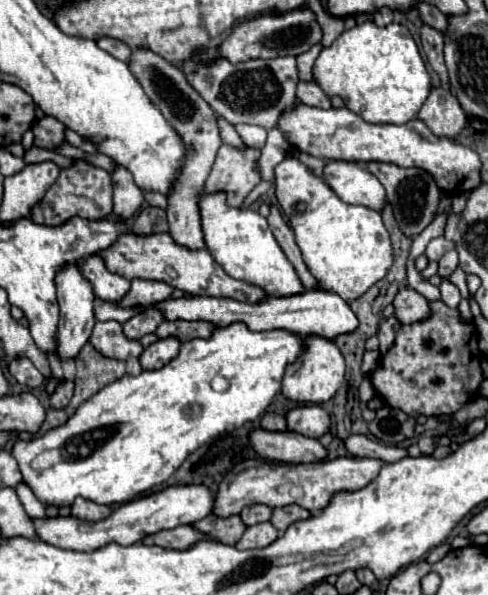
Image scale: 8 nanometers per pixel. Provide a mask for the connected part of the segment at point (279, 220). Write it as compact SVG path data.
M271 207L271 215L269 215L267 221L269 221L269 227L271 227L271 231L273 231L279 247L283 249L285 257L287 257L287 259L291 261L291 265L295 267L295 271L297 271L303 287L305 287L305 289L315 289L315 287L317 287L315 277L309 273L309 269L307 269L307 265L305 265L305 261L303 261L303 257L301 257L301 251L299 251L299 247L297 247L297 243L295 243L295 235L293 235L293 231L287 227L287 223L283 221L283 217L281 217L281 213L279 213L277 207Z

